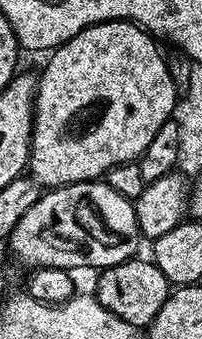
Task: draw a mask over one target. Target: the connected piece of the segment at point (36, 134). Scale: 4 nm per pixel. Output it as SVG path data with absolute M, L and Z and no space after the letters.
M105 21L99 25L88 26L87 29L80 31L75 37L68 39L49 54L50 62L40 69L38 93L34 96L34 130L30 136L30 159L28 162L29 176L33 177L39 186L57 187L81 181L97 181L105 178L109 169L137 162L144 147L148 147L148 143L152 143L156 131L160 131L160 127L164 127L164 123L171 120L174 111L176 90L172 83L172 75L168 75L163 50L160 51L158 48L160 48L159 42L134 22Z

